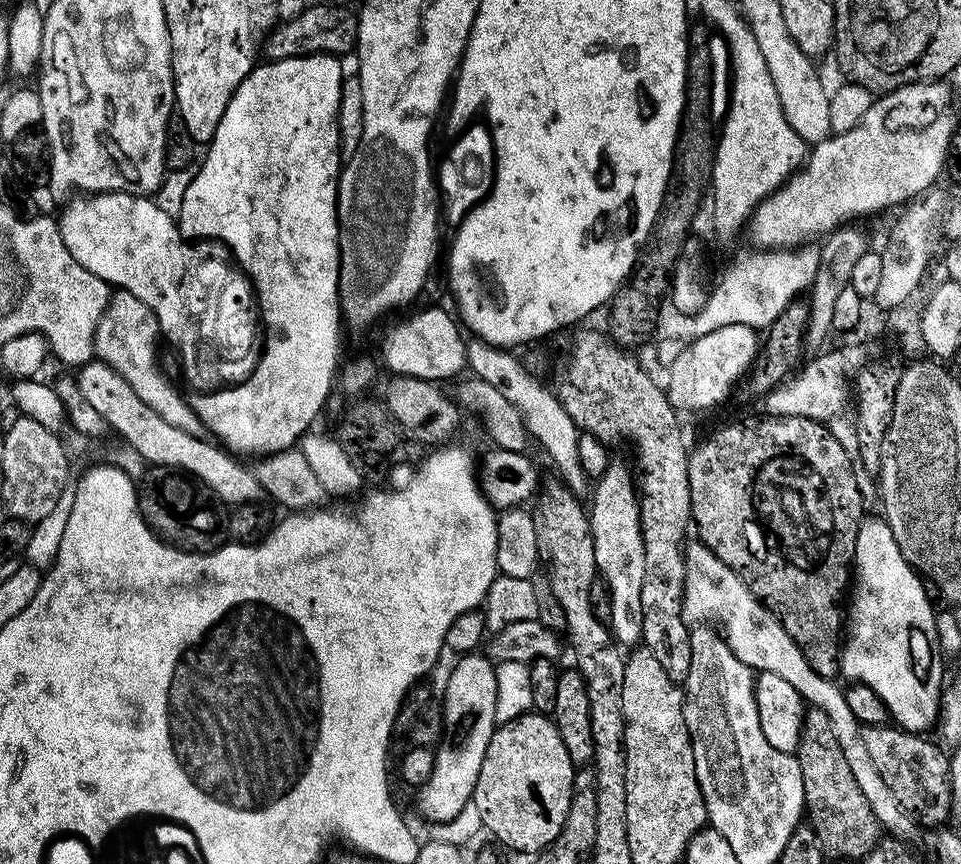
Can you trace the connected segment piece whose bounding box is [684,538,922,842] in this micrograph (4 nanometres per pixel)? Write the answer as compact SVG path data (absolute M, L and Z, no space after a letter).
M692 538L686 544L684 618L689 625L696 626L707 621L704 619L711 612L716 612L717 618L720 619L719 627L722 629L724 639L732 647L732 653L742 663L757 673L769 672L778 674L778 678L786 678L786 682L790 682L790 686L798 690L805 703L826 712L832 723L833 733L849 761L854 778L874 810L881 829L893 839L905 842L918 839L922 831L921 825L911 813L905 811L895 798L894 792L883 781L878 772L878 766L871 759L869 741L863 725L854 717L850 706L847 705L841 685L838 686L834 684L836 682L833 679L818 674L810 666L804 651L796 645L794 638L790 638L790 634L776 614L768 611L761 604L760 599L749 590L748 583L738 574L734 574L734 570L730 570L730 566L721 562L701 540Z

